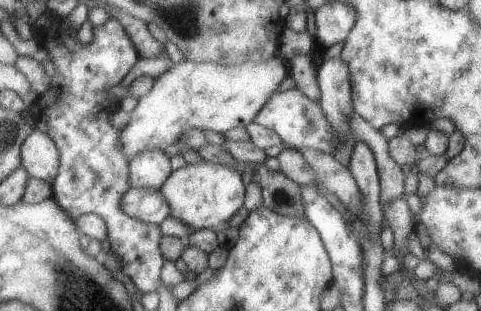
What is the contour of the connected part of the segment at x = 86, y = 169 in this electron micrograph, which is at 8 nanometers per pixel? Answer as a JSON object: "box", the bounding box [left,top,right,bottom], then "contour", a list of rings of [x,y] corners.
{"box":[29,17,166,295],"contour":[[[56,17],[55,20],[49,28],[34,31],[36,41],[49,52],[56,73],[52,76],[49,89],[40,94],[36,104],[29,108],[37,120],[37,129],[47,134],[59,149],[60,165],[58,174],[51,182],[52,197],[73,219],[85,213],[95,213],[103,218],[107,226],[110,253],[121,262],[121,270],[125,276],[133,281],[137,290],[143,295],[147,292],[157,292],[162,283],[159,278],[161,268],[166,260],[160,249],[162,234],[159,225],[141,222],[127,216],[121,210],[120,200],[132,187],[129,184],[130,162],[123,156],[119,129],[111,124],[112,113],[119,109],[119,105],[117,102],[111,102],[113,96],[107,92],[113,86],[121,84],[123,78],[129,74],[129,70],[140,60],[140,54],[123,25],[113,17],[101,26],[92,27],[93,39],[88,44],[82,44],[77,39],[78,30],[71,28],[67,20],[63,20],[61,24],[58,24]]]}

